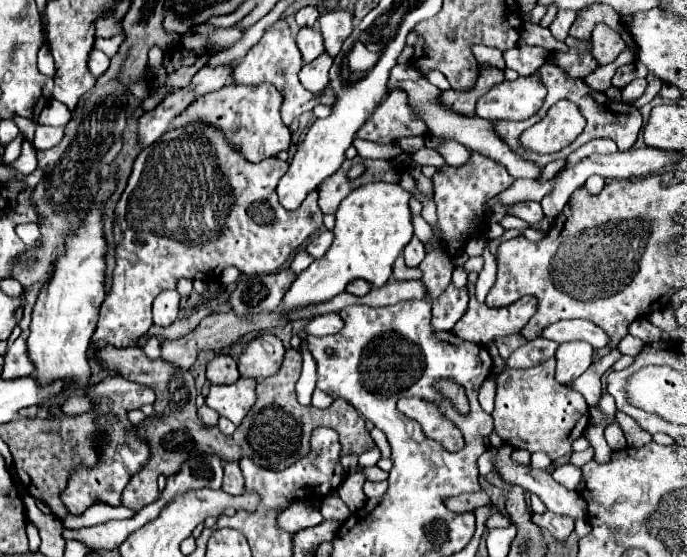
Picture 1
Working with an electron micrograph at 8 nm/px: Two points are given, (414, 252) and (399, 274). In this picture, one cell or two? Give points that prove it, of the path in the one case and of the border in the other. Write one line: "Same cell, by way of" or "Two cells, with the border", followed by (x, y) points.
Two cells, with the border (401, 255), (403, 255), (404, 257), (406, 266), (412, 268), (418, 267)

